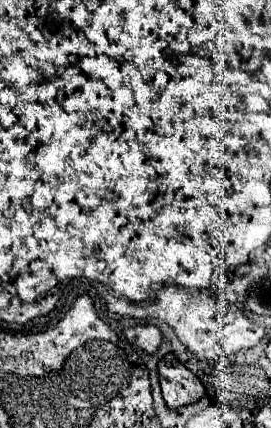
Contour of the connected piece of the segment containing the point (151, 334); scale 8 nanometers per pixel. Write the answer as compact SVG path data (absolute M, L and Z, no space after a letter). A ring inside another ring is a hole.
M139 324L139 326L125 328L123 334L125 334L125 338L127 338L129 342L133 342L135 346L139 346L141 350L145 350L145 352L149 352L149 354L157 352L157 348L159 348L159 344L161 344L161 332L159 332L159 328L153 326L153 324L149 324L149 326L141 326L141 324Z

